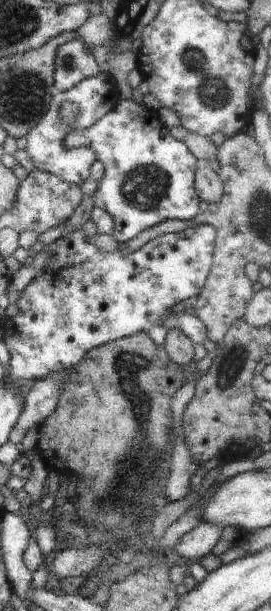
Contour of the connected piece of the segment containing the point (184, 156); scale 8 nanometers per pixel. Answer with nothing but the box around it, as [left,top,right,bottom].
[64,98,201,243]

